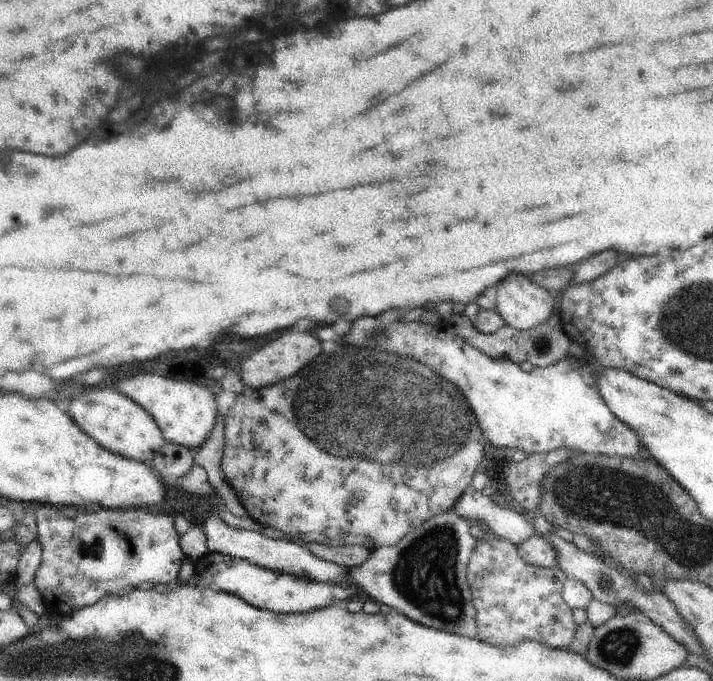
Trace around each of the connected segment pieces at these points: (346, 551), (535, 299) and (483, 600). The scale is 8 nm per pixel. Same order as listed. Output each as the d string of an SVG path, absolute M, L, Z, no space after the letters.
M316 542L305 543L313 556L346 568L361 566L369 557L370 551L363 546L328 546Z
M508 274L508 280L498 286L494 308L505 325L518 331L536 329L557 312L558 295L536 285L526 276Z
M484 535L475 546L467 567L467 582L480 636L496 646L534 638L554 648L568 649L579 626L563 600L566 580L566 574L559 567L526 563L518 553L518 545L498 536Z

